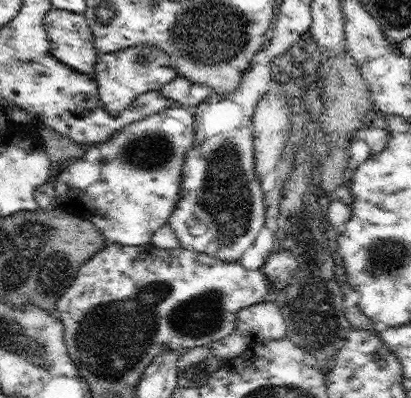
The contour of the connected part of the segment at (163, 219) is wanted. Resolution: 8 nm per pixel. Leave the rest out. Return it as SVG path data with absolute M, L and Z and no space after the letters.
M172 106L142 121L135 121L106 142L86 145L84 156L66 161L52 181L58 209L66 210L70 216L92 220L108 243L128 246L150 243L152 235L167 224L178 196L182 196L182 167L185 154L193 145L194 132L192 110L184 106Z

